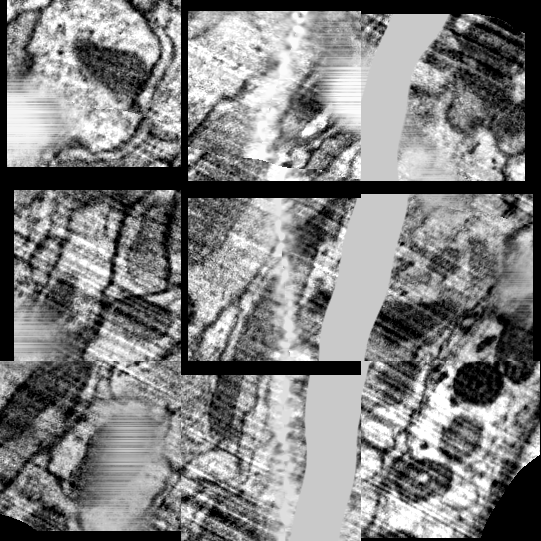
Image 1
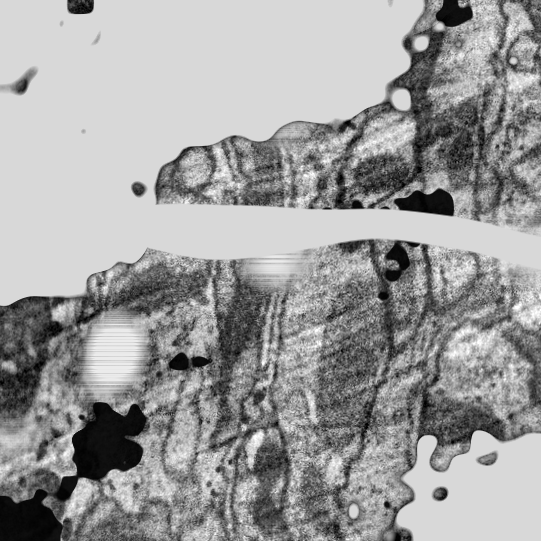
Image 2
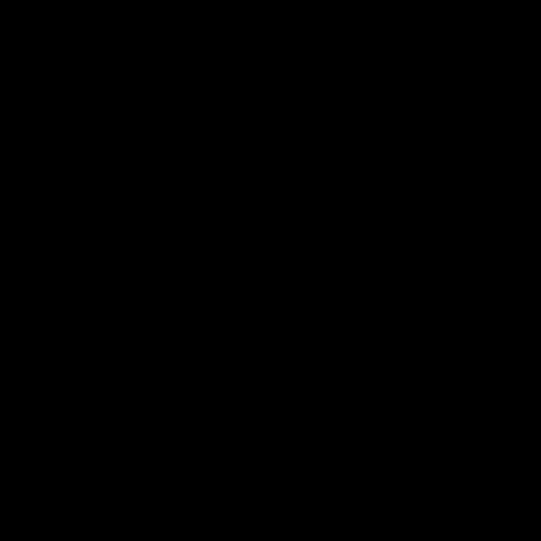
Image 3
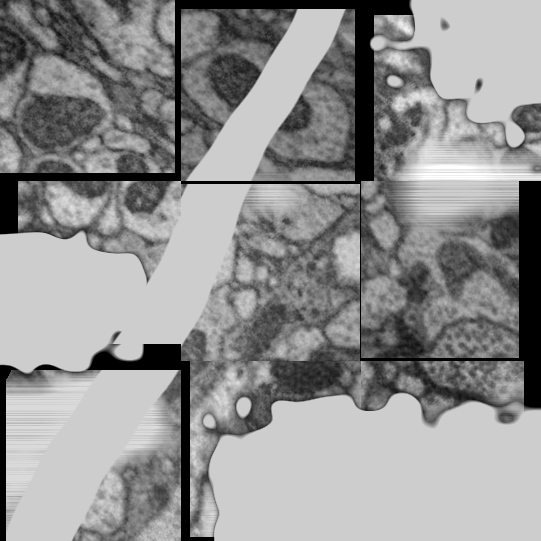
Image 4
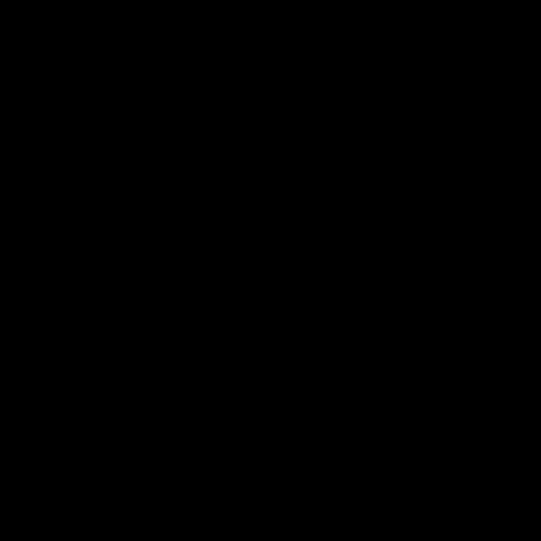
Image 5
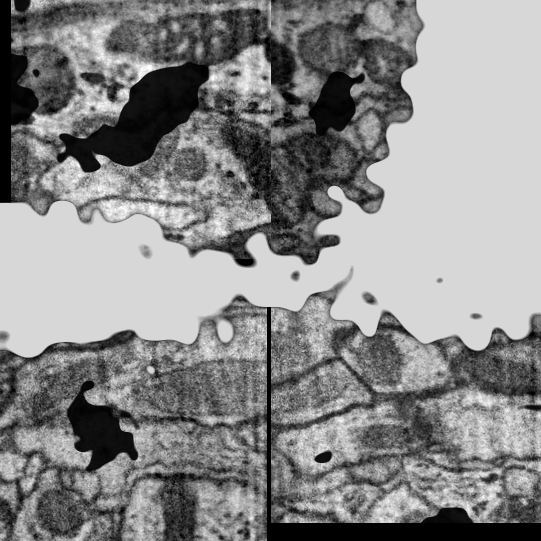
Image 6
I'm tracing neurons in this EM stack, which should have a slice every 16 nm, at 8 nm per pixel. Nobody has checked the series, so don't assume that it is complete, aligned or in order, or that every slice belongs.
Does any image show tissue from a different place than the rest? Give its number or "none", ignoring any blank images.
4

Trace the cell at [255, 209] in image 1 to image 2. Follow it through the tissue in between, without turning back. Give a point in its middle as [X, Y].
[335, 330]

